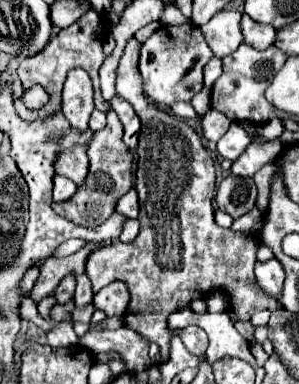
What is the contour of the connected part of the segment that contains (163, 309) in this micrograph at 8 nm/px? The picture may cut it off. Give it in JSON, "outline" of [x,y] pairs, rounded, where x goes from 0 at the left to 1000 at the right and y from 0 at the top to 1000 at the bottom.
{"outline":[[[431,102],[418,138],[405,148],[405,169],[391,185],[391,247],[425,258],[452,294],[472,310],[472,352],[465,352],[465,378],[458,378],[458,503],[465,503],[465,576],[472,576],[472,602],[438,633],[405,633],[405,628],[371,628],[371,638],[351,638],[351,648],[324,648],[311,669],[298,669],[291,690],[291,721],[304,727],[311,763],[328,760],[338,747],[351,747],[371,732],[411,732],[431,753],[438,784],[418,810],[418,852],[458,862],[465,872],[518,888],[538,904],[548,945],[565,932],[565,878],[599,872],[632,917],[686,932],[686,914],[696,901],[696,878],[672,854],[642,846],[642,854],[572,862],[559,857],[559,820],[579,815],[579,805],[625,794],[645,779],[686,773],[706,753],[739,747],[766,763],[773,773],[773,810],[793,820],[799,836],[833,836],[846,815],[900,805],[920,810],[940,799],[920,779],[893,773],[873,763],[860,737],[839,737],[853,727],[846,695],[860,680],[860,648],[866,633],[839,617],[839,609],[783,604],[746,591],[726,591],[712,576],[712,497],[719,497],[719,440],[712,440],[712,414],[699,393],[679,383],[666,352],[612,315],[585,310],[579,299],[525,284],[512,268],[492,268],[492,253],[478,242],[478,211],[465,190],[465,107]]]}

